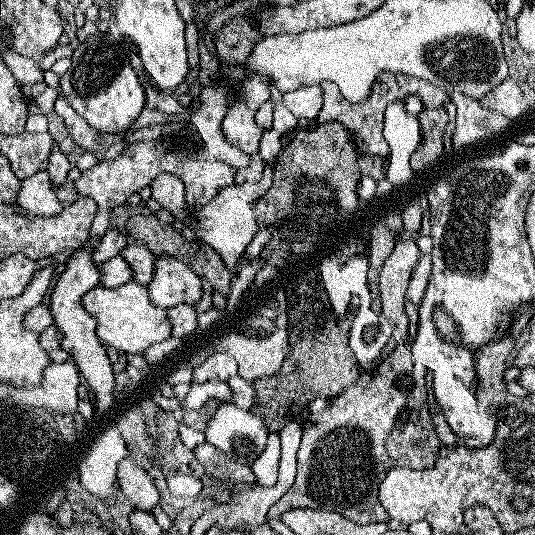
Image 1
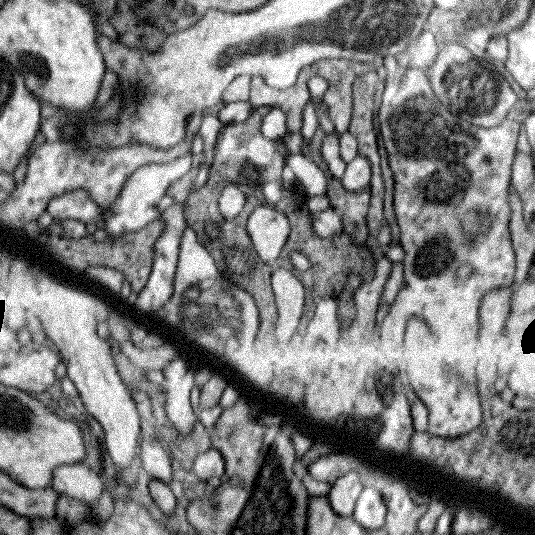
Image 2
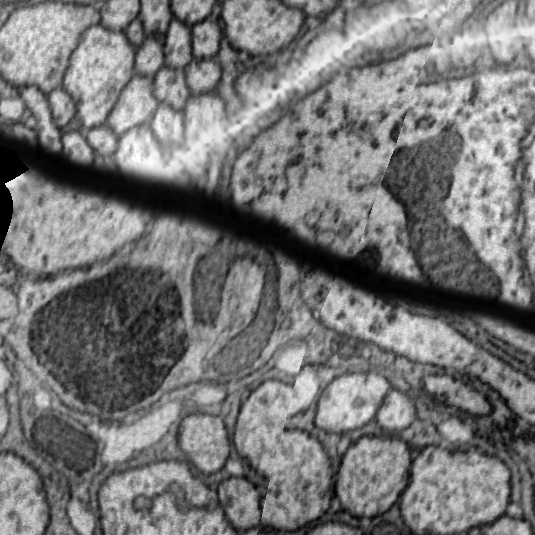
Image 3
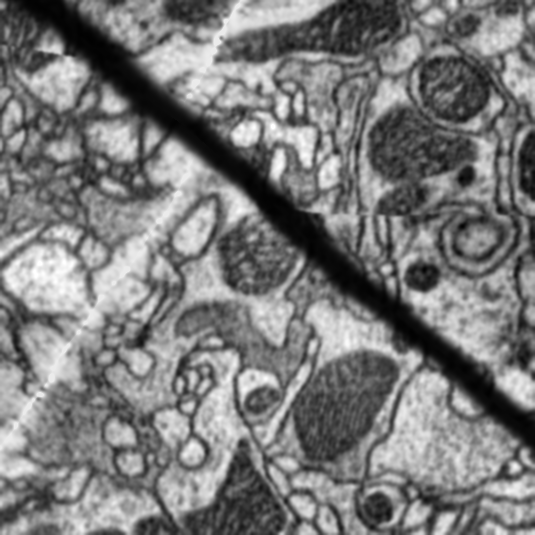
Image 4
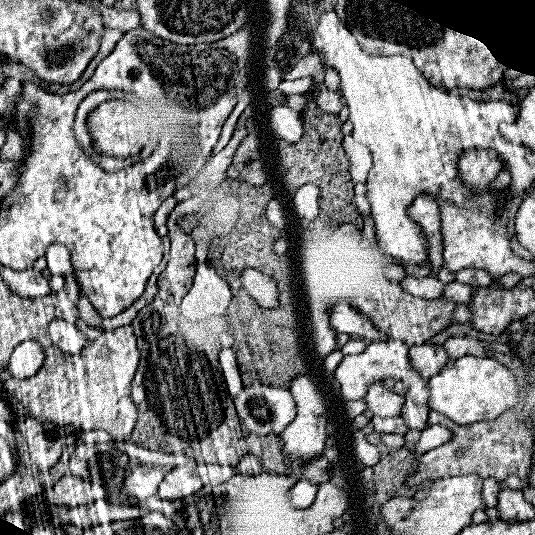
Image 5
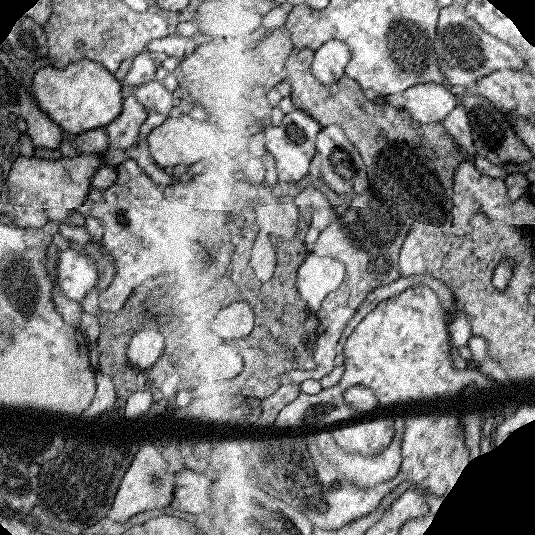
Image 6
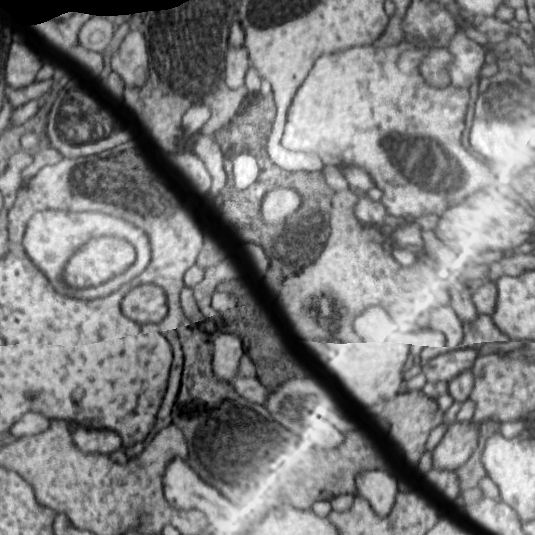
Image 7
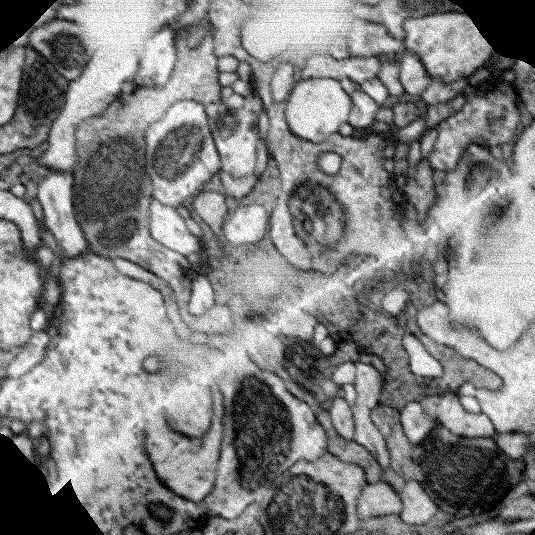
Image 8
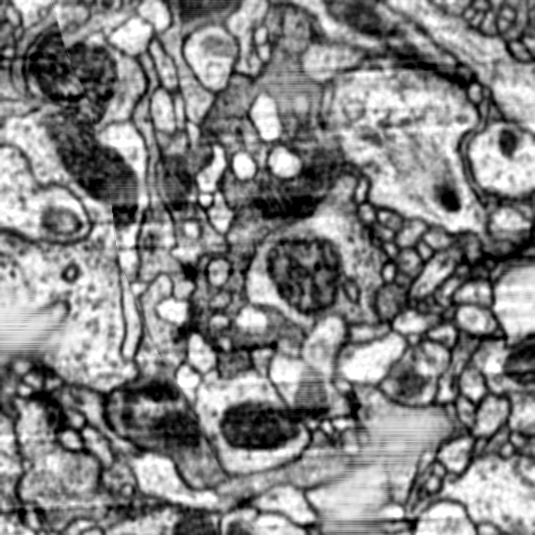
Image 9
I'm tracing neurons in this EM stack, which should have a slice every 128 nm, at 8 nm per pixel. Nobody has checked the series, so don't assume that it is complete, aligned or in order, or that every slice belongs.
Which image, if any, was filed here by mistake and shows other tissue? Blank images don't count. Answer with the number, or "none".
3

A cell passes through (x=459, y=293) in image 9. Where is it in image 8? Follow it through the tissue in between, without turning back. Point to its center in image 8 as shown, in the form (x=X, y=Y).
(x=437, y=91)

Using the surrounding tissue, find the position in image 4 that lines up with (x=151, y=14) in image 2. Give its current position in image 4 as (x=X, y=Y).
(x=119, y=33)

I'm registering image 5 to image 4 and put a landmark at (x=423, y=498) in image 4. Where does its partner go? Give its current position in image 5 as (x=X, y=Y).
(x=59, y=436)

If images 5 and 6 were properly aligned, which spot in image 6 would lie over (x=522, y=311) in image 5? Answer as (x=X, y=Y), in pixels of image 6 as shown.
(x=25, y=174)

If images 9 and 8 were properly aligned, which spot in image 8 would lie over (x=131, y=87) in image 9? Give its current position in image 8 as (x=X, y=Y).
(x=350, y=467)

